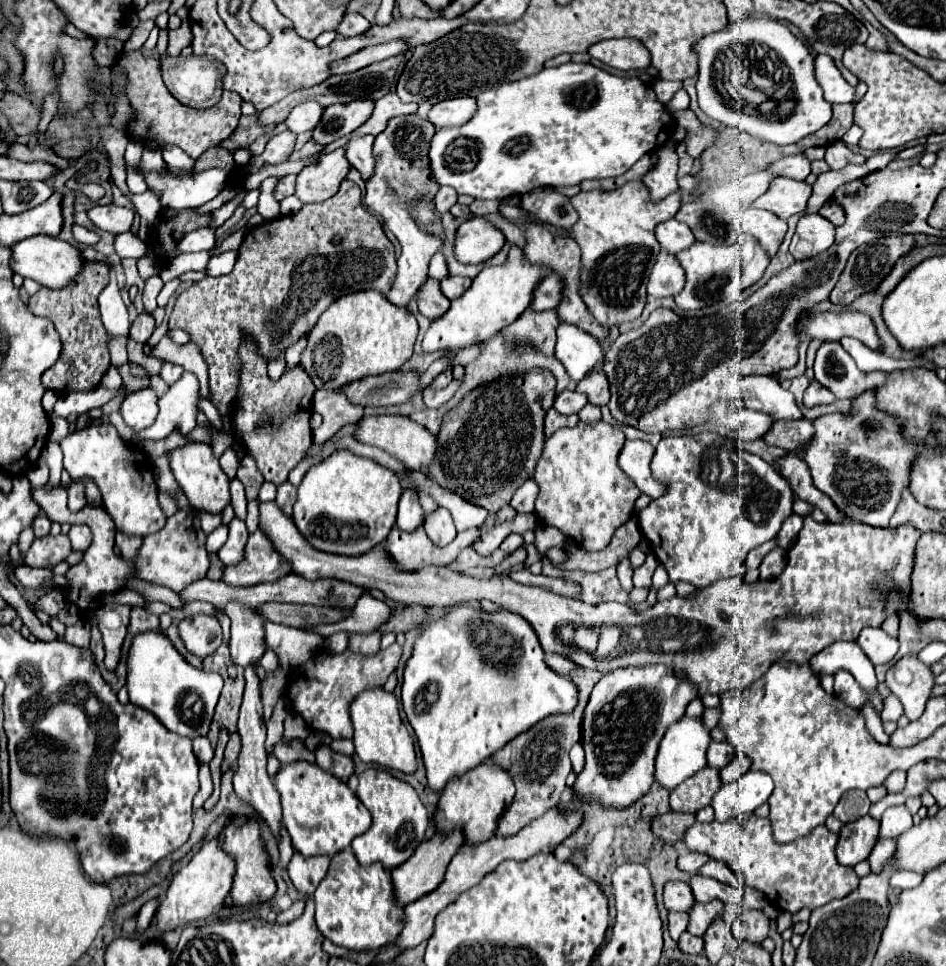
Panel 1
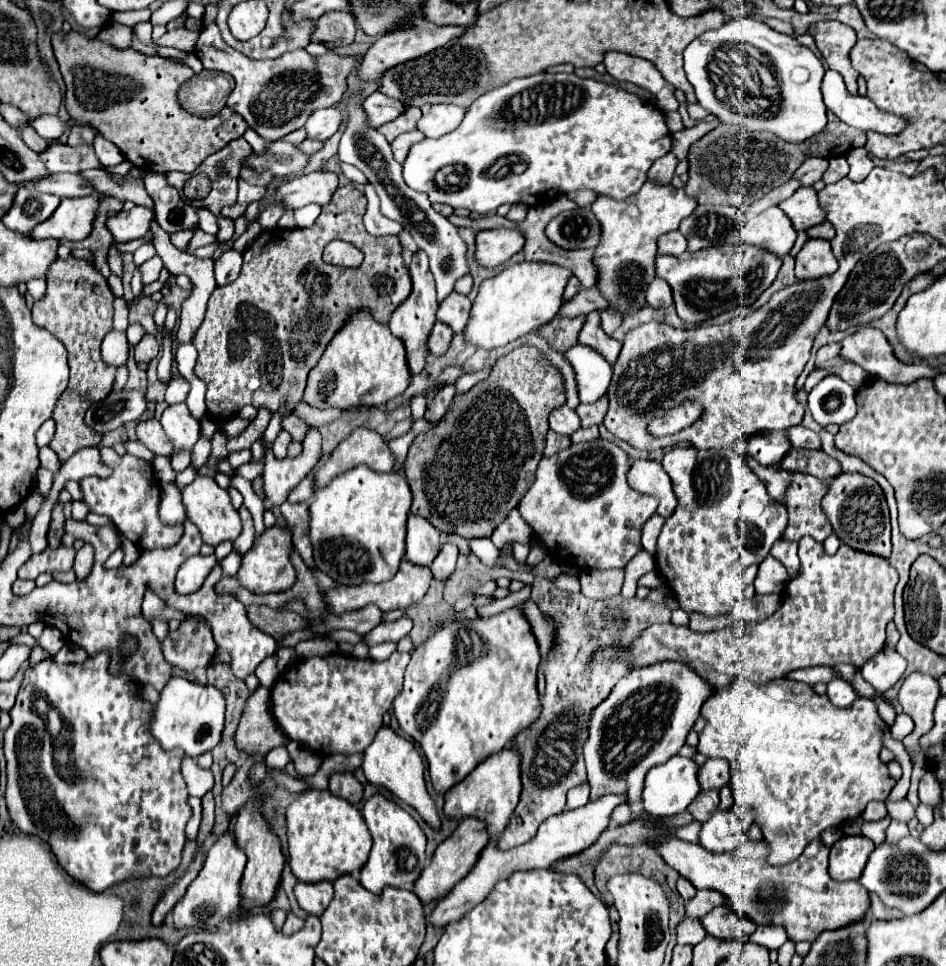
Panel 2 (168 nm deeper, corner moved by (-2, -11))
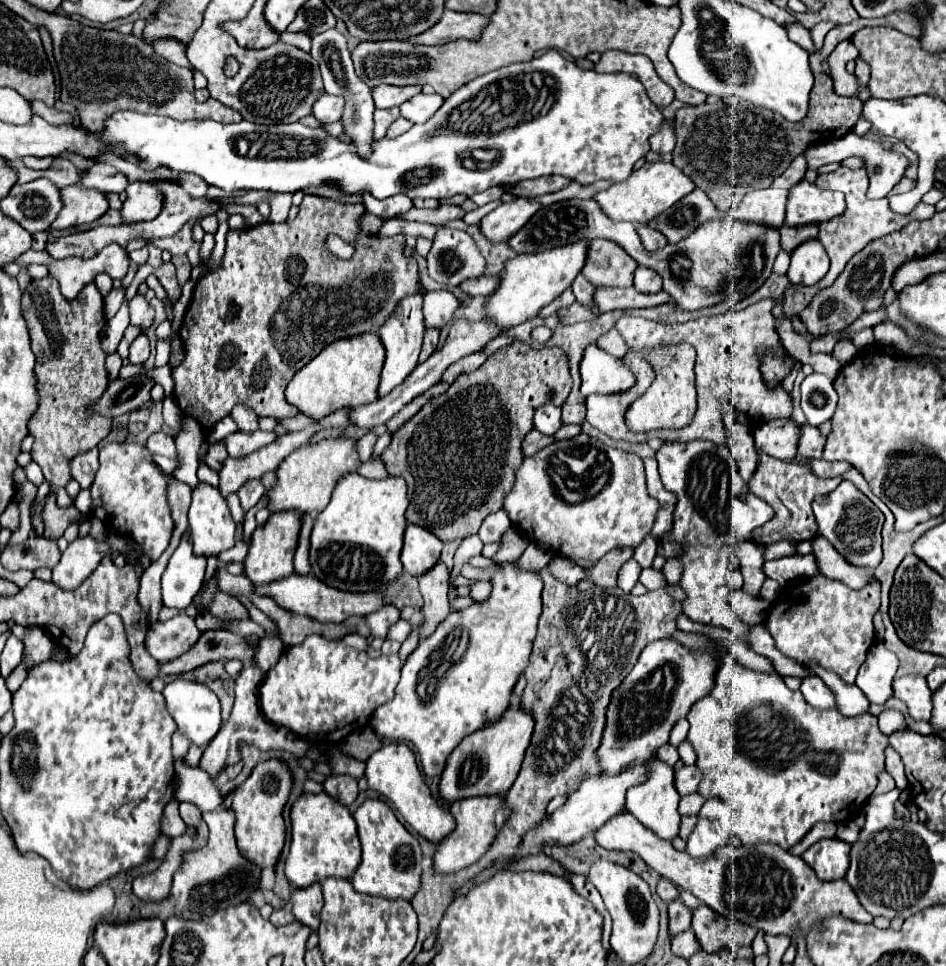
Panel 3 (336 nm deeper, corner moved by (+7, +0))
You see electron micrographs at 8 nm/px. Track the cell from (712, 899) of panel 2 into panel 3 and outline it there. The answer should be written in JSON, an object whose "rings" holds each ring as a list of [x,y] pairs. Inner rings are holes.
{"rings":[[[676,899],[672,903],[668,903],[668,931],[670,937],[676,937],[682,931],[690,929],[690,919],[692,915],[686,913],[686,907]]]}

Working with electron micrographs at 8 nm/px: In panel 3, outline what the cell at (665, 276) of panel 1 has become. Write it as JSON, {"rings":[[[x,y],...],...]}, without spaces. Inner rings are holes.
{"rings":[[[638,267],[634,273],[634,287],[640,293],[658,293],[662,291],[662,277],[648,267]]]}

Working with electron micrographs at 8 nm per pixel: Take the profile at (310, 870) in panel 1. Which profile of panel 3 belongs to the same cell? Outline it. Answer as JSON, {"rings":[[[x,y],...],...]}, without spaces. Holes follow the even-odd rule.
{"rings":[[[310,885],[310,889],[296,889],[292,893],[292,911],[296,915],[296,921],[310,927],[312,931],[318,931],[320,925],[320,909],[322,909],[322,891],[320,885]]]}

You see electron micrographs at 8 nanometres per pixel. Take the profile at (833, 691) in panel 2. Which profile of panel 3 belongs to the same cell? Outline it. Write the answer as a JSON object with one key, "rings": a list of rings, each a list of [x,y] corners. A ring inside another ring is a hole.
{"rings":[[[804,677],[802,685],[800,685],[800,691],[802,691],[806,703],[810,703],[812,707],[836,709],[832,691],[822,681],[818,681],[818,677]]]}

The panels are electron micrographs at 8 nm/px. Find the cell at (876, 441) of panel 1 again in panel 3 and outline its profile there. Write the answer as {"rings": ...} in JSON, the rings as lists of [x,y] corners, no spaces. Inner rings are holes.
{"rings":[[[842,481],[842,485],[826,495],[814,499],[814,515],[820,527],[820,535],[826,537],[832,547],[850,563],[856,567],[878,567],[882,561],[882,525],[884,525],[884,515],[880,509],[864,497],[850,481]]]}

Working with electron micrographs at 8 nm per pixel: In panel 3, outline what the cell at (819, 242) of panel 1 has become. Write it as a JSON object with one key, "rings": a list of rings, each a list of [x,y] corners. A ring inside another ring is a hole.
{"rings":[[[810,239],[790,255],[790,269],[786,275],[792,285],[812,287],[828,273],[828,269],[830,261],[826,257],[826,251],[822,249],[822,243]]]}

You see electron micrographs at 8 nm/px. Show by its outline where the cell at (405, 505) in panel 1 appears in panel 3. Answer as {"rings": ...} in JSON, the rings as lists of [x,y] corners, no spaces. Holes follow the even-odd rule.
{"rings":[[[408,525],[402,547],[404,571],[410,573],[412,577],[422,577],[426,569],[430,571],[434,565],[438,565],[442,547],[444,547],[442,541],[434,537],[430,531],[418,525]]]}

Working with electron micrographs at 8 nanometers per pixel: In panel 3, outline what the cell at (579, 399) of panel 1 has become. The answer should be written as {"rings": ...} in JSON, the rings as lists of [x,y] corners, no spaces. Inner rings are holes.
{"rings":[[[542,405],[534,413],[534,427],[544,435],[554,435],[562,427],[560,407],[556,405]]]}

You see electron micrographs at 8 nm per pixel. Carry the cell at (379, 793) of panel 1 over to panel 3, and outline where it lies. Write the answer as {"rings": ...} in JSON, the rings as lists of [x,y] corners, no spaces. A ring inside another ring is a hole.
{"rings":[[[366,799],[354,813],[354,819],[362,843],[362,863],[352,877],[352,887],[358,893],[372,897],[410,901],[420,889],[422,875],[422,851],[418,839],[406,831],[406,827],[396,819],[394,811],[380,799]]]}

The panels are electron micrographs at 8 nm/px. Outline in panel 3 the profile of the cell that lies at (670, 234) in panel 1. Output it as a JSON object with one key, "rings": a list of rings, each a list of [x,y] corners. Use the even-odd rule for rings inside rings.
{"rings":[[[638,225],[636,231],[638,231],[640,241],[642,241],[646,251],[658,251],[658,249],[662,249],[668,243],[666,237],[662,237],[662,233],[658,233],[656,229],[650,229],[648,225]]]}

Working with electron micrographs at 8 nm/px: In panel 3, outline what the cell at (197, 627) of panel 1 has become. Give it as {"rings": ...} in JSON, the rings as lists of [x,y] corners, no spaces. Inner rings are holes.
{"rings":[[[180,613],[166,623],[150,625],[146,635],[146,649],[158,663],[166,663],[178,657],[178,653],[186,653],[186,649],[190,649],[198,637],[200,633],[194,619],[190,619],[186,613]]]}

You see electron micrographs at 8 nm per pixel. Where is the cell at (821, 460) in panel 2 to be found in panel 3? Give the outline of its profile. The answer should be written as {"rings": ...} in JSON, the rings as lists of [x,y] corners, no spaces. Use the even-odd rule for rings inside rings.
{"rings":[[[802,461],[802,463],[810,463],[818,477],[840,477],[844,471],[850,469],[850,465],[846,461],[836,461],[836,463],[828,463],[828,461]]]}

